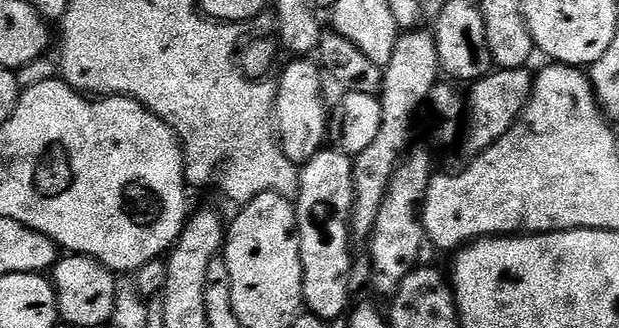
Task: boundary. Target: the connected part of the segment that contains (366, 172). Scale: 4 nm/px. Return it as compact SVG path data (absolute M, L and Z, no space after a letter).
M405 30L398 35L395 54L391 54L391 62L383 69L379 93L383 122L379 126L379 134L375 142L371 142L371 146L367 146L367 150L353 160L353 213L349 223L352 235L356 239L358 236L361 242L368 241L373 233L375 218L379 214L379 206L383 206L391 174L395 174L398 162L411 147L409 135L413 132L413 119L439 82L440 72L441 63L432 31Z

